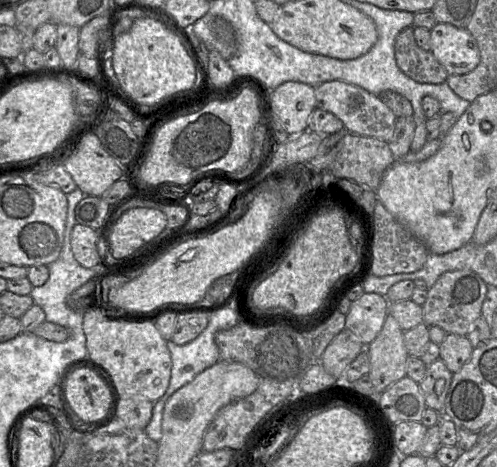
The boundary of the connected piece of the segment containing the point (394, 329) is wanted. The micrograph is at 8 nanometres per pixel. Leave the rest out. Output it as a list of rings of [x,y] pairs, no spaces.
[[[388,314],[377,337],[366,346],[370,361],[368,375],[376,394],[382,394],[389,386],[407,376],[408,353],[403,333],[396,319]]]

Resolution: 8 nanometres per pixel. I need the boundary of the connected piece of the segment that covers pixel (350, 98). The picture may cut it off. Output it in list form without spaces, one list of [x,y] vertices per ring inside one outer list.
[[[344,81],[324,82],[315,88],[316,108],[334,114],[344,124],[347,132],[374,137],[388,142],[394,132],[397,117],[377,95]]]

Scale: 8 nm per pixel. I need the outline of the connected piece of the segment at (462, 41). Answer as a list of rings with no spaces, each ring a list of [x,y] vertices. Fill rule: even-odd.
[[[436,23],[430,31],[431,52],[449,75],[463,75],[480,63],[476,39],[464,28]]]

